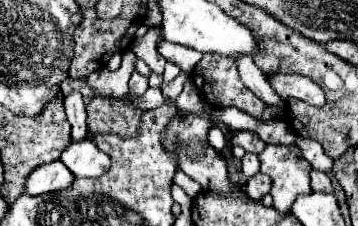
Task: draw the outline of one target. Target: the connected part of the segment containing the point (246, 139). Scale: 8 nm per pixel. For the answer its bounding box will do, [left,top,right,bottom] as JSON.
[216,124,266,154]

